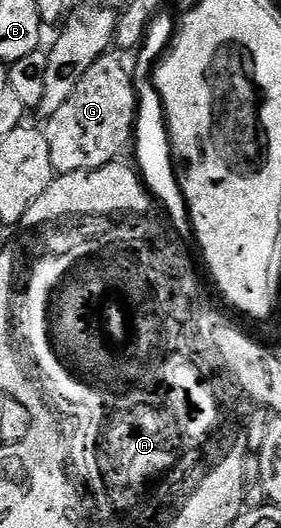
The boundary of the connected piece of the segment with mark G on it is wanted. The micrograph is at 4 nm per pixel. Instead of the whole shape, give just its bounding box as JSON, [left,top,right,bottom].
[43,54,138,173]

